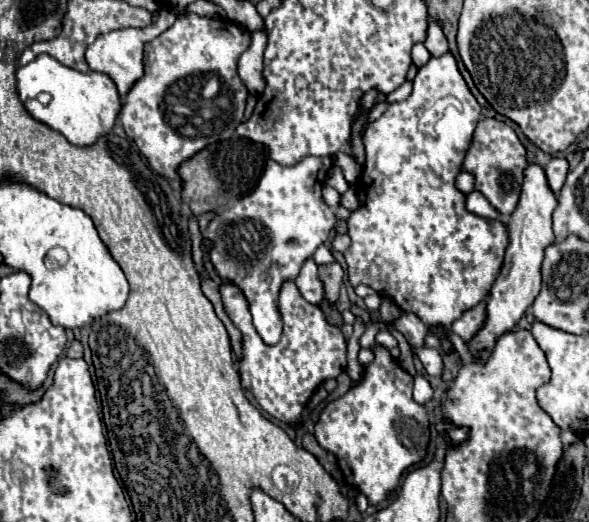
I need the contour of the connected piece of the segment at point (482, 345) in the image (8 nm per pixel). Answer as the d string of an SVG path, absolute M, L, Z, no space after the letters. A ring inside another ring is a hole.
M528 164L524 168L524 184L522 184L522 196L508 220L508 234L510 234L510 244L504 254L504 264L502 270L490 290L488 298L488 316L484 328L476 334L476 340L468 342L468 348L474 356L488 358L492 354L494 342L508 330L512 330L518 320L524 316L526 308L534 302L534 298L540 292L542 286L542 274L540 266L544 260L544 250L554 244L554 232L552 232L552 212L556 208L558 200L556 194L548 186L548 178L544 174L544 168L540 164Z

